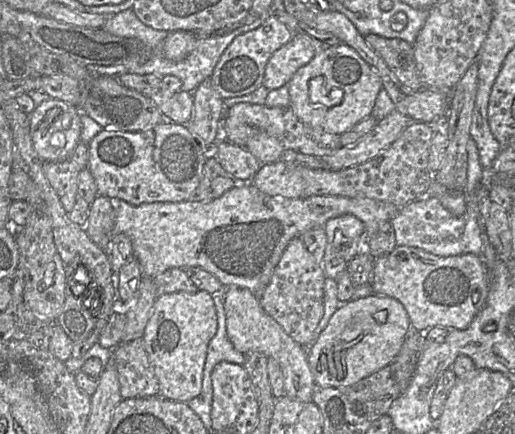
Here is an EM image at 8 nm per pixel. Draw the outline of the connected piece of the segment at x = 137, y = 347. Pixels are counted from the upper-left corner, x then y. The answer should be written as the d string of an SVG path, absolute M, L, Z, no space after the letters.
M143 338L121 342L112 356L122 399L159 395L159 381L150 366Z

